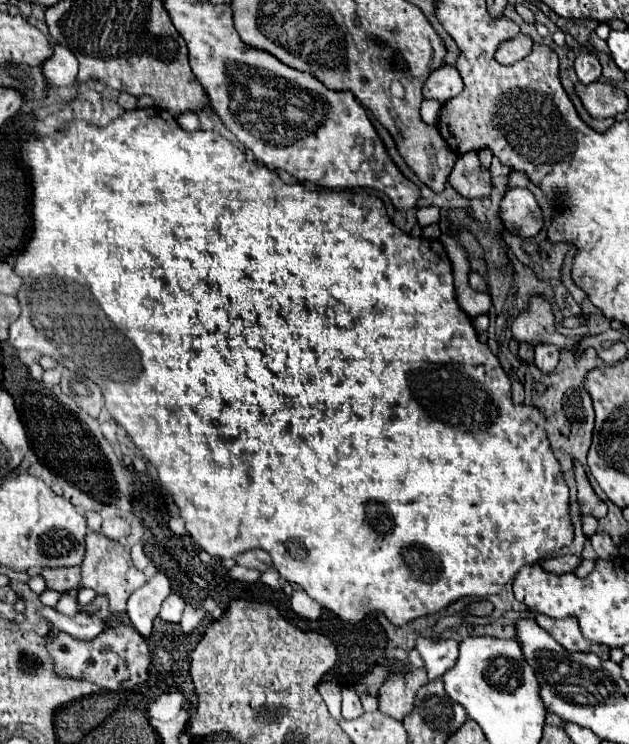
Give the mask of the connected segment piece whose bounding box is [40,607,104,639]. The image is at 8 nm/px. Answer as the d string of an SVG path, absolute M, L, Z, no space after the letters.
M40 607L40 615L44 619L48 619L50 625L54 625L60 631L66 631L78 639L92 639L100 631L104 631L104 621L100 617L94 617L94 615L76 613L74 617L66 617L66 615L54 611L52 607Z

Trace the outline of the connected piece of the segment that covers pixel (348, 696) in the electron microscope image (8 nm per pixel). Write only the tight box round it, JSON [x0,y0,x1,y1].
[342,687,364,719]

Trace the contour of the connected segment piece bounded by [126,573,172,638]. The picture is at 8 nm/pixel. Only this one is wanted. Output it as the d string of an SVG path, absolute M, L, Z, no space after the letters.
M156 573L143 587L136 589L127 601L127 614L133 627L144 637L150 636L152 621L158 617L164 597L170 595L170 581L164 573Z

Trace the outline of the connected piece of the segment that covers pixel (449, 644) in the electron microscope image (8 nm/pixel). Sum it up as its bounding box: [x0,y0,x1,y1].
[416,633,458,681]

